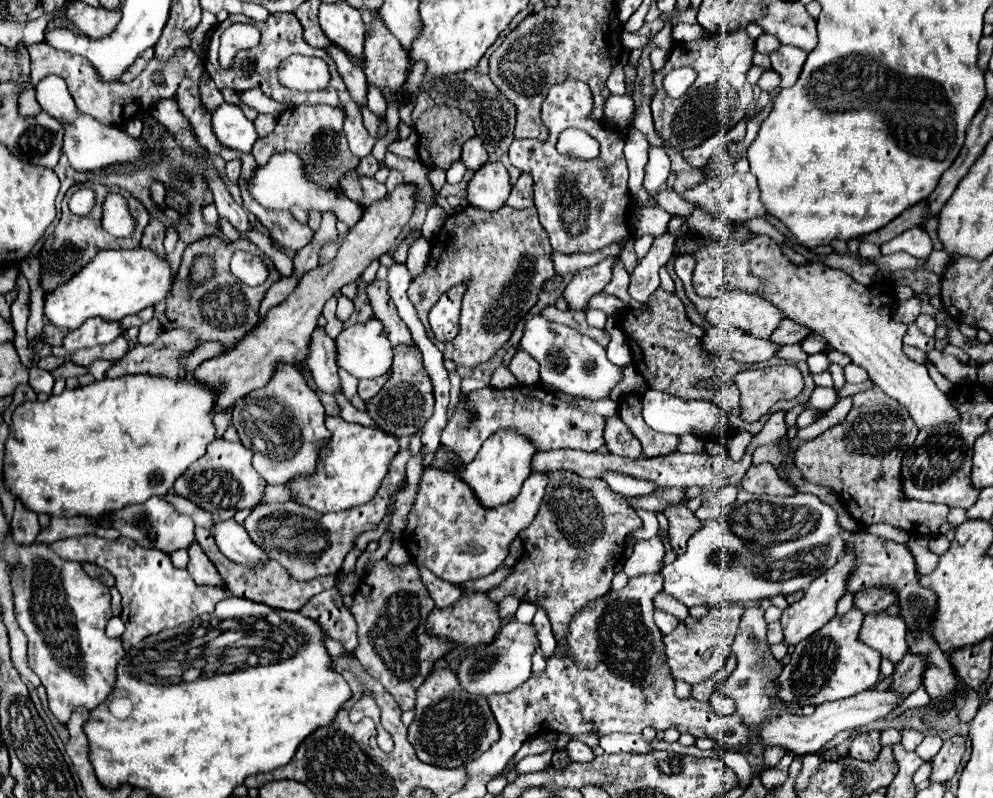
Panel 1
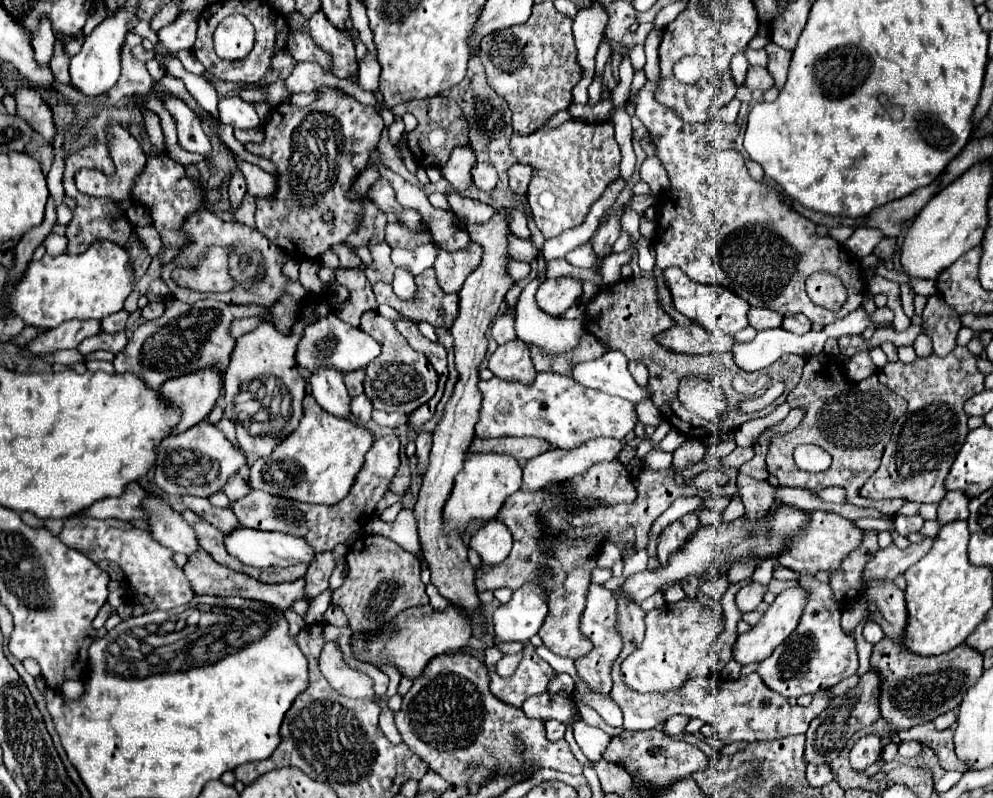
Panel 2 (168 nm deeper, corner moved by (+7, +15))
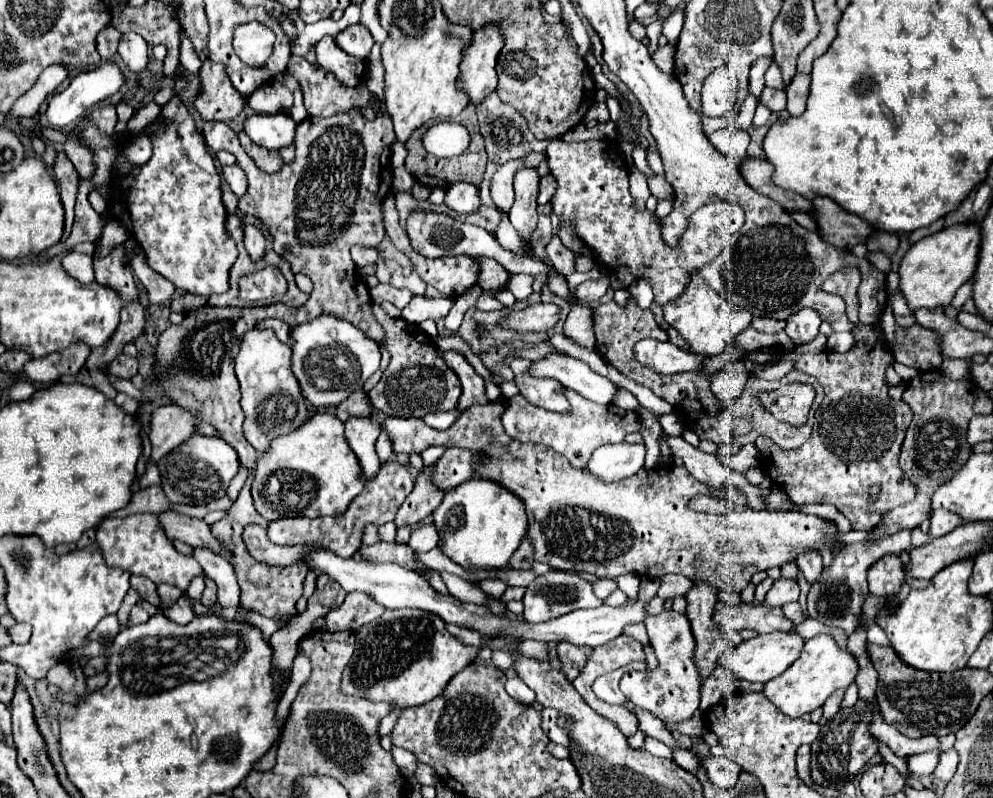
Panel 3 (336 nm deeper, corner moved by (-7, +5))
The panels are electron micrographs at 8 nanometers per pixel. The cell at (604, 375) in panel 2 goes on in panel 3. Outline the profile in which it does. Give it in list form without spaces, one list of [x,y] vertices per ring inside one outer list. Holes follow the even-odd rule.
[[[553,354],[551,358],[533,362],[529,372],[543,378],[555,378],[559,384],[579,392],[595,404],[611,404],[615,394],[621,390],[615,382],[593,372],[585,362],[571,356]]]

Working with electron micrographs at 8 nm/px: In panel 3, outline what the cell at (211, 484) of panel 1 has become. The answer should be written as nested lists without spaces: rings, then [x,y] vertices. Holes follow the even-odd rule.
[[[193,436],[179,448],[171,450],[159,460],[163,492],[173,504],[203,504],[227,494],[229,482],[239,472],[239,456],[233,446],[227,446],[223,438],[217,436]]]

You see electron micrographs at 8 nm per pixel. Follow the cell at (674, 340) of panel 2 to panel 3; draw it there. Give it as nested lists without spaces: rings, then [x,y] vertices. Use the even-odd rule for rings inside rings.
[[[643,338],[635,344],[635,358],[661,374],[701,370],[703,362],[707,360],[703,354],[683,350],[671,342],[659,342],[653,338]]]

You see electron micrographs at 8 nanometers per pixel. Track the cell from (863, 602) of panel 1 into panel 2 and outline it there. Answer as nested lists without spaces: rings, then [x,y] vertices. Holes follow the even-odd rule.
[[[925,538],[917,544],[909,544],[907,548],[897,548],[891,544],[885,550],[879,550],[873,560],[867,562],[863,580],[873,580],[873,578],[883,578],[883,580],[893,580],[895,576],[907,572],[915,562],[919,562],[933,546],[935,538]]]

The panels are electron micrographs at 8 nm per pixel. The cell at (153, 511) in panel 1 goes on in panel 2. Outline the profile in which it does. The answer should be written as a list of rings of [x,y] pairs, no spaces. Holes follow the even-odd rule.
[[[151,494],[149,500],[145,500],[145,510],[151,514],[147,522],[151,524],[151,534],[159,544],[187,556],[197,554],[199,544],[193,528],[163,498]]]

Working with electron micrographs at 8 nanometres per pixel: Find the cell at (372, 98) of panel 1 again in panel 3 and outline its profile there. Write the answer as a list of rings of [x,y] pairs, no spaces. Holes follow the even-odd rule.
[[[353,24],[349,28],[345,28],[343,32],[339,32],[335,36],[335,42],[341,50],[345,50],[347,54],[351,56],[357,56],[357,58],[367,58],[369,56],[369,50],[373,46],[373,38],[371,38],[371,32],[363,26],[363,24]]]

